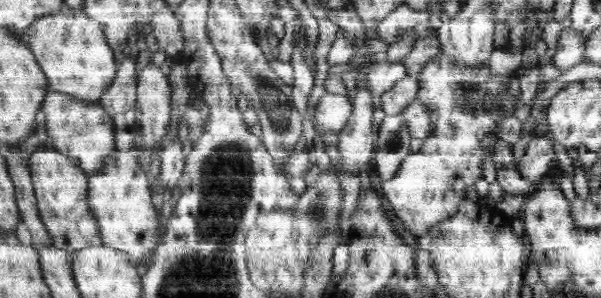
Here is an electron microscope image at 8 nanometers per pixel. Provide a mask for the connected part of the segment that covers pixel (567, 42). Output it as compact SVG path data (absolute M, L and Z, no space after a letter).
M573 26L563 29L559 36L557 52L552 58L553 65L562 72L584 63L585 44L581 31L575 31Z

